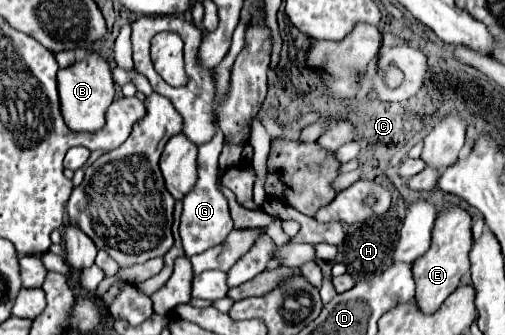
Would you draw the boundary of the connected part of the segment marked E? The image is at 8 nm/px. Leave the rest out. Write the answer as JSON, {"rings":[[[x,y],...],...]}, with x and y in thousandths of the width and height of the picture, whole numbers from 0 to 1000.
{"rings":[[[891,615],[875,621],[863,657],[863,675],[855,687],[855,728],[844,758],[836,758],[820,782],[820,830],[824,830],[824,901],[840,931],[863,931],[875,901],[907,860],[911,830],[927,812],[927,752],[935,734],[935,645],[911,621]]]}

